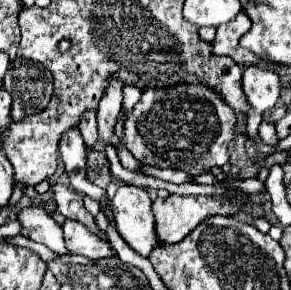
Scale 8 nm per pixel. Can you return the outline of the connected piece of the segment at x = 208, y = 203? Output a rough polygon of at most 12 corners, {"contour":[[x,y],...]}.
{"contour":[[214,196],[156,199],[160,243],[182,241],[210,215],[234,215],[238,203]]}

